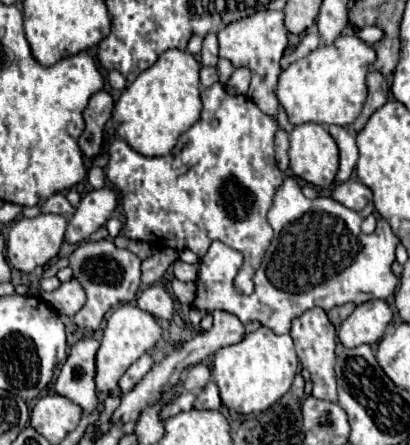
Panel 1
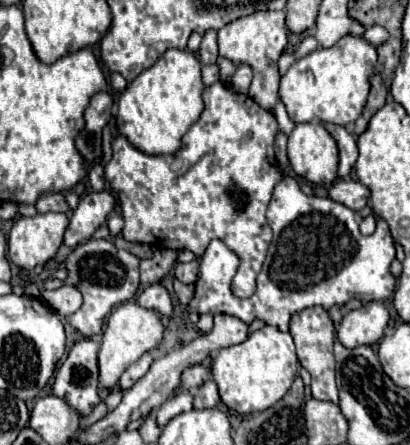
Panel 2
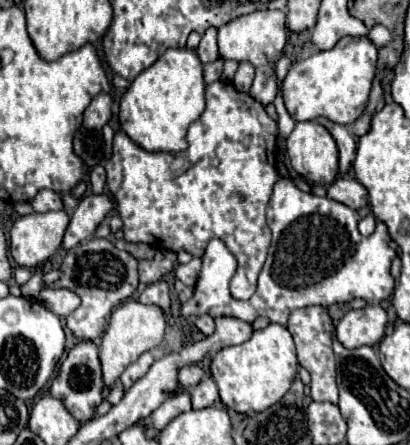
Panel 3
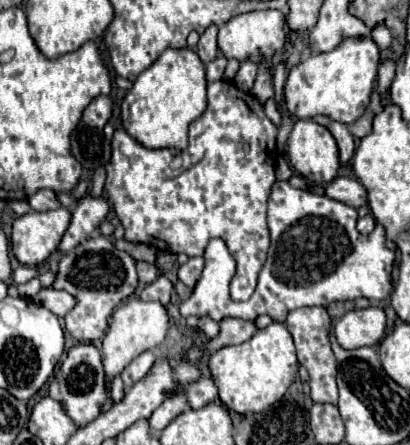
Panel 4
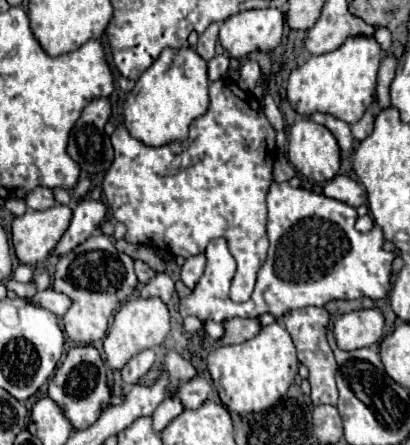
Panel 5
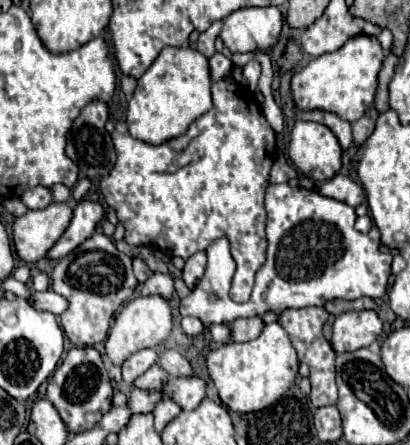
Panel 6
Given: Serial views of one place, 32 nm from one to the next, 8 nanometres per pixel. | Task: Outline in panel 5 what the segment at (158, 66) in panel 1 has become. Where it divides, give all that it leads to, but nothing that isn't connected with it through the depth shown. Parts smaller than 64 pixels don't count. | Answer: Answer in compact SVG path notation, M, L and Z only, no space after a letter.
M166 48L156 62L138 78L124 102L124 126L130 136L148 146L184 142L192 120L208 110L206 62L190 48Z

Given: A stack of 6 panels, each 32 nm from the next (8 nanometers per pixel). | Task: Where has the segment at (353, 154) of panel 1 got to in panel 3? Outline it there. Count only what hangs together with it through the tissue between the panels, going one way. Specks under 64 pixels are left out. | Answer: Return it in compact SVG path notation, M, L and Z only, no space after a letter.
M318 120L318 122L328 128L328 132L334 136L334 140L338 144L338 150L340 150L340 176L344 176L350 170L350 166L356 158L356 142L350 136L350 132L346 130L346 126L334 124L330 120Z

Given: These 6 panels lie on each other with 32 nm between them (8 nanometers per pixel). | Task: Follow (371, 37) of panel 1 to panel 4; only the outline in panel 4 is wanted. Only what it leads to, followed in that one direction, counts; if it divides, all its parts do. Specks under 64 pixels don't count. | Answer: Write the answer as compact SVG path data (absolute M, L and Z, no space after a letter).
M374 26L374 28L372 28L372 40L378 44L380 50L388 48L388 46L390 46L390 40L392 40L390 30L388 30L386 26Z

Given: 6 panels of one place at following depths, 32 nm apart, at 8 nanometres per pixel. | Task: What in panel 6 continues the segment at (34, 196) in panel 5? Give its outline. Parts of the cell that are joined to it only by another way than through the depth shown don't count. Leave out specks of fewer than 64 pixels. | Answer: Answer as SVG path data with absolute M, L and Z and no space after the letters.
M36 186L36 188L28 190L28 192L24 192L22 202L24 202L28 208L32 208L32 210L42 210L42 208L46 208L46 206L52 204L52 194L50 194L50 190L44 188L44 186Z

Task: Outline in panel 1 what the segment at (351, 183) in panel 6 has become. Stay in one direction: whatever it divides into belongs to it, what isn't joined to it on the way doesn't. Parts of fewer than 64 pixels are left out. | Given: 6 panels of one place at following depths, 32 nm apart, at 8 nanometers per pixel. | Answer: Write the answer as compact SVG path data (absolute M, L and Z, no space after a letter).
M348 180L334 188L332 198L354 212L362 212L362 208L372 200L372 190L358 180Z

